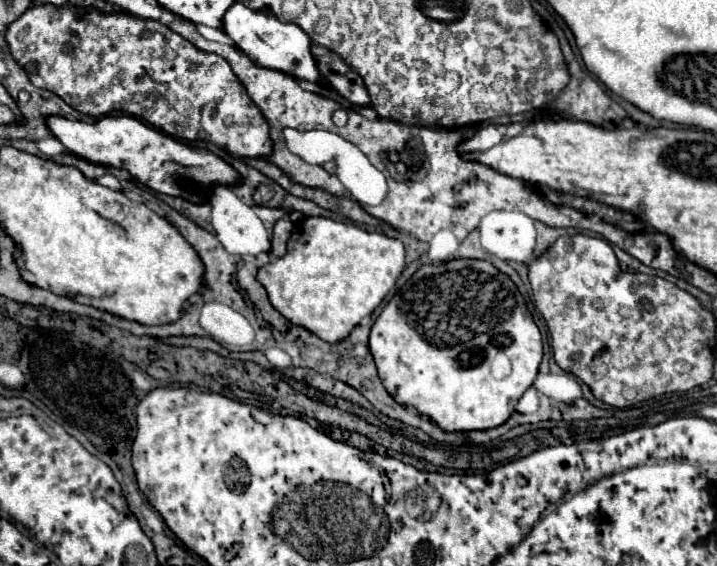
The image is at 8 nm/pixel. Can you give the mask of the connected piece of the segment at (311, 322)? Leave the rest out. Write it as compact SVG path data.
M305 217L295 223L287 253L271 259L257 273L271 305L293 325L305 327L327 343L345 339L351 329L375 311L405 269L405 249L395 237L365 231L351 221Z

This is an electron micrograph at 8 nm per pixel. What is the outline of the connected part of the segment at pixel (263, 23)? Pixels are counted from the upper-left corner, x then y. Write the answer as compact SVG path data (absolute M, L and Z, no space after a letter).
M235 1L223 17L223 31L259 67L291 73L297 79L305 79L305 81L319 83L319 85L325 83L323 75L319 73L317 61L311 55L311 39L295 23L281 23L271 11L253 11L245 7L241 1Z

